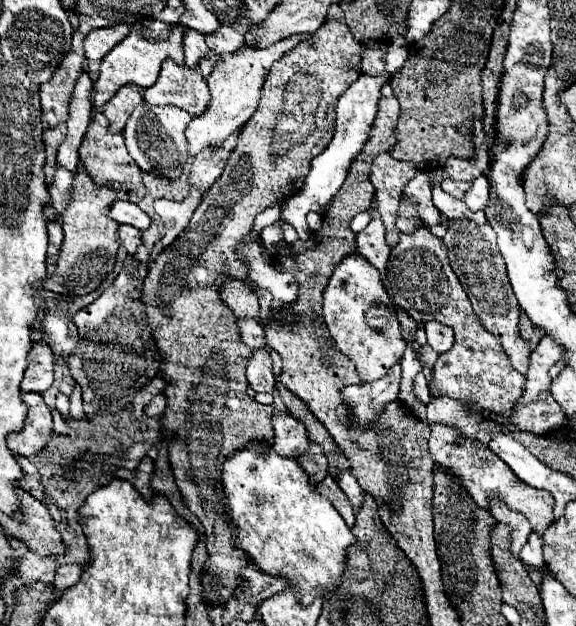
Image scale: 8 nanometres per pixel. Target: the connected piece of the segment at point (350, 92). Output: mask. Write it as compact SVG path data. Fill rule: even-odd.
M395 36L391 42L389 42L389 50L387 50L387 62L385 62L385 74L379 74L379 76L361 76L357 78L357 82L353 82L345 94L341 94L339 102L337 102L337 108L335 108L335 136L333 140L329 142L329 146L311 160L311 170L305 178L305 186L293 194L293 198L287 198L287 204L285 204L285 210L281 214L281 220L287 220L289 224L295 226L297 234L301 240L309 238L309 226L305 222L305 216L307 212L317 212L317 214L325 214L327 206L331 204L333 196L337 194L337 190L341 188L341 184L345 182L345 176L347 176L347 168L351 164L351 160L355 158L355 154L361 152L367 136L369 136L369 130L371 130L371 124L375 120L375 114L377 114L377 102L381 98L381 86L387 84L391 80L391 76L395 72L399 72L405 64L409 56L409 44L403 36Z

